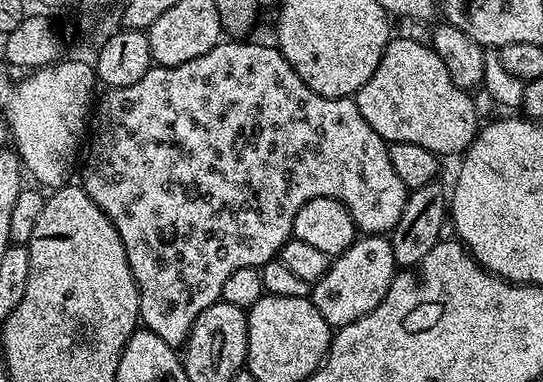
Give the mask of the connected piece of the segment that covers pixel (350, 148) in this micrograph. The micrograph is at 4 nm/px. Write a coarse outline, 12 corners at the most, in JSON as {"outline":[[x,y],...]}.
{"outline":[[221,41],[95,104],[79,182],[177,349],[318,197],[410,188],[351,98]]}

